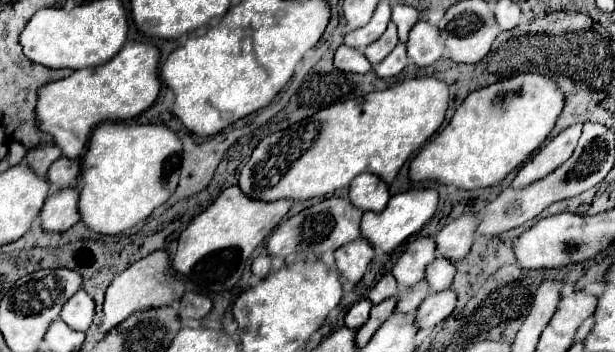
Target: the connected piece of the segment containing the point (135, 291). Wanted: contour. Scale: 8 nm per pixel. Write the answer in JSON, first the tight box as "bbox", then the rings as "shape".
{"bbox":[101,250,185,334],"shape":[[[157,250],[149,254],[147,258],[131,264],[125,272],[115,276],[113,282],[109,284],[105,294],[105,306],[103,306],[105,318],[101,322],[101,334],[107,334],[119,322],[123,322],[125,318],[129,318],[139,310],[163,308],[163,306],[171,306],[173,302],[179,302],[183,292],[185,292],[185,284],[169,272],[169,254],[165,250]]]}

